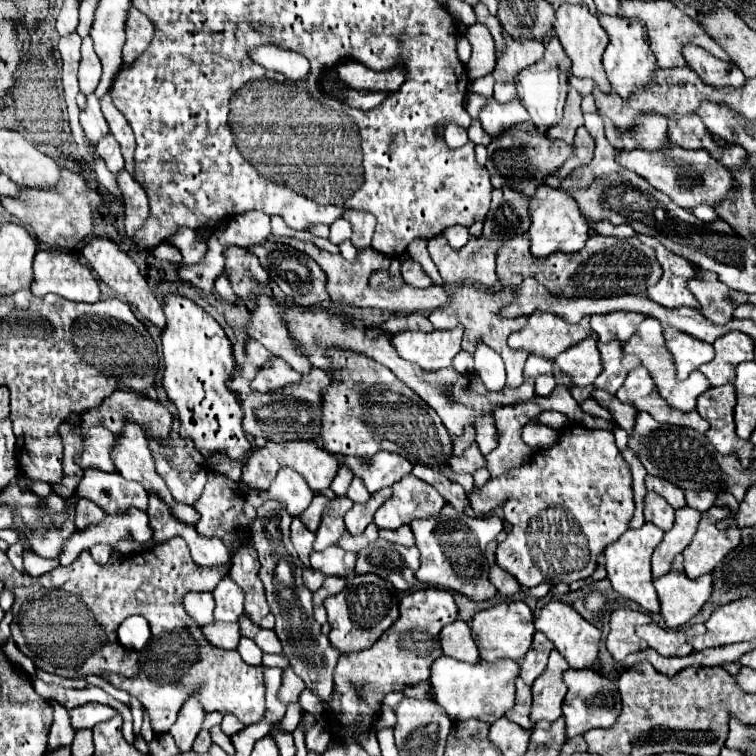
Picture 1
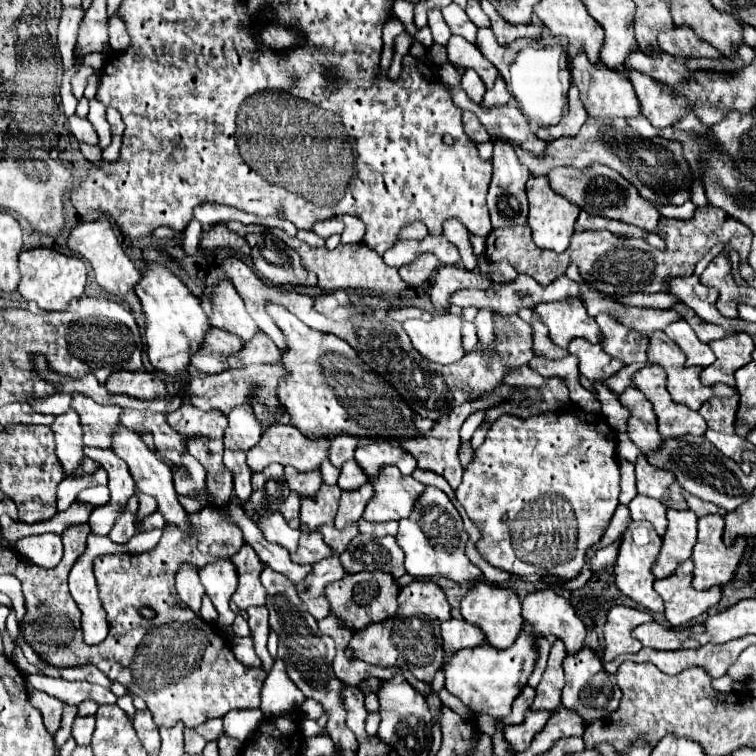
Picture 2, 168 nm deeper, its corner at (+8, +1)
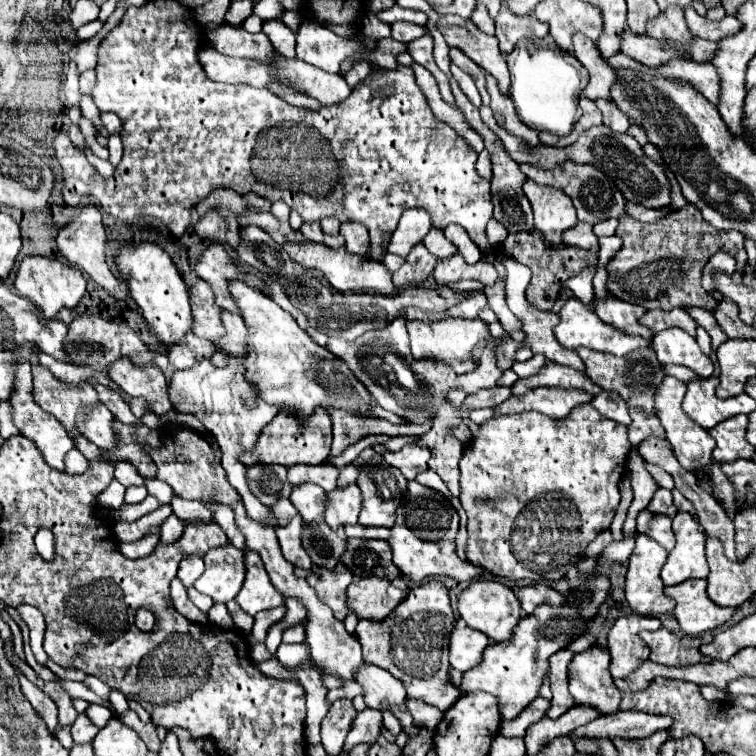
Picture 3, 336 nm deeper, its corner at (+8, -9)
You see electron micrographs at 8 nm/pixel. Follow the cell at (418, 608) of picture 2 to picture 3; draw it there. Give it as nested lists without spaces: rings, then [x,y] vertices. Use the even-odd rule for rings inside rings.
[[[429,580],[411,588],[407,598],[383,622],[361,620],[357,624],[355,636],[363,646],[365,664],[375,664],[399,678],[407,690],[407,698],[423,700],[425,704],[447,712],[461,696],[459,688],[451,686],[447,678],[447,648],[453,626],[455,616],[449,606],[447,588],[439,580]]]

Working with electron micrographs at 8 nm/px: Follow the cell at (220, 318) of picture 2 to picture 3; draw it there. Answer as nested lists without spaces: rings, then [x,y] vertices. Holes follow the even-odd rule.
[[[197,280],[191,290],[191,308],[195,316],[193,334],[199,338],[207,338],[211,342],[219,340],[225,334],[221,322],[221,308],[215,304],[215,294],[205,280]]]

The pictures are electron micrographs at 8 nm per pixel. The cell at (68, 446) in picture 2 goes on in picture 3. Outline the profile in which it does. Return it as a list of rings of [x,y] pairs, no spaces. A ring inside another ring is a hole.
[[[19,362],[17,364],[17,374],[15,374],[15,392],[11,396],[11,406],[13,406],[13,422],[19,428],[19,432],[27,438],[31,438],[37,448],[41,450],[45,462],[49,466],[53,466],[59,472],[65,472],[65,456],[67,452],[75,446],[73,440],[69,438],[67,430],[63,428],[63,424],[59,424],[59,420],[55,420],[55,416],[51,416],[49,412],[43,412],[39,408],[39,404],[35,404],[33,394],[31,394],[31,364],[29,362]]]

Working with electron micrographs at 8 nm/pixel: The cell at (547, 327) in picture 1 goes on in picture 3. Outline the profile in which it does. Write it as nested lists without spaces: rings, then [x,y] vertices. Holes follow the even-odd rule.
[[[569,298],[567,304],[563,306],[563,310],[559,312],[559,324],[553,328],[555,338],[559,340],[559,344],[563,344],[565,348],[591,348],[597,352],[609,352],[615,356],[625,356],[627,352],[635,350],[635,348],[643,348],[647,344],[647,340],[639,338],[639,336],[627,336],[619,330],[615,330],[613,326],[607,326],[599,320],[597,314],[593,314],[591,310],[587,310],[577,298]]]

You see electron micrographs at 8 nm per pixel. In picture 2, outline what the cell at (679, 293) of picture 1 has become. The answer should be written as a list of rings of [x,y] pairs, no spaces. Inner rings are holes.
[[[689,276],[689,278],[673,278],[669,280],[671,286],[671,294],[675,294],[679,300],[683,300],[689,308],[695,310],[697,316],[701,316],[705,322],[711,324],[719,324],[719,326],[731,326],[733,320],[725,318],[715,302],[719,298],[719,292],[715,288],[709,288],[705,284],[701,284],[699,276]]]

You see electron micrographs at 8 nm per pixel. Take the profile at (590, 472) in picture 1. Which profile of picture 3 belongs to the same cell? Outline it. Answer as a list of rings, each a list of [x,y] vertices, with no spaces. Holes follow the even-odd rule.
[[[581,404],[575,406],[571,410],[571,414],[563,420],[555,420],[549,418],[541,412],[521,412],[521,414],[509,414],[509,416],[495,416],[491,420],[487,420],[481,426],[481,434],[477,438],[473,438],[459,462],[461,468],[461,506],[469,516],[469,540],[467,540],[467,560],[475,566],[481,566],[485,570],[489,570],[495,576],[505,576],[509,580],[557,580],[563,578],[569,568],[585,554],[585,548],[589,546],[591,540],[595,540],[603,530],[609,528],[613,516],[615,516],[615,508],[619,506],[619,482],[625,474],[625,462],[627,462],[627,454],[629,454],[629,442],[627,442],[627,428],[619,422],[607,420],[603,416],[599,416],[599,412],[591,406],[591,404]]]

